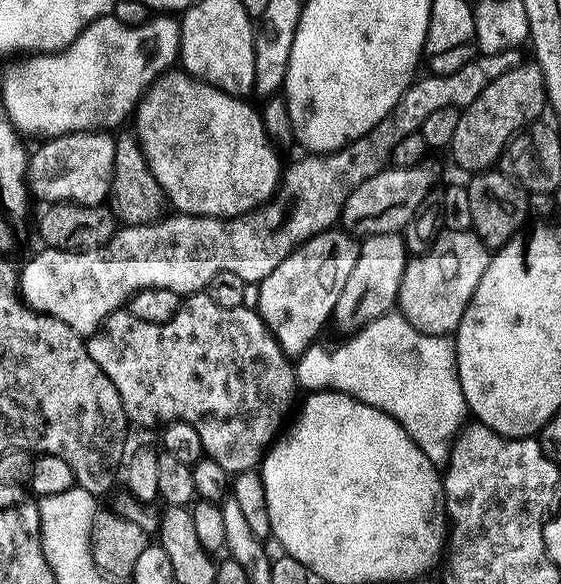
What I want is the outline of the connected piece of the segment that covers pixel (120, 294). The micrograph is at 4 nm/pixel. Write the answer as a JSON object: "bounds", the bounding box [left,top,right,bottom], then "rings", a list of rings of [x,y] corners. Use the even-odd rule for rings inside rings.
{"bounds":[19,50,523,337],"rings":[[[520,50],[500,51],[490,55],[478,54],[455,73],[430,74],[429,79],[418,78],[405,90],[395,109],[391,109],[391,113],[387,113],[387,117],[383,117],[383,121],[375,125],[375,129],[371,129],[349,146],[342,147],[340,151],[309,153],[304,156],[306,159],[297,159],[290,167],[288,164],[272,199],[245,215],[236,215],[234,219],[216,219],[210,215],[173,213],[173,216],[170,214],[162,217],[156,223],[122,226],[113,232],[113,236],[102,247],[95,249],[60,251],[54,247],[45,247],[25,268],[20,268],[19,294],[34,311],[55,317],[63,321],[63,325],[75,329],[75,333],[88,337],[101,328],[108,315],[122,310],[134,295],[152,287],[171,289],[176,295],[188,297],[204,292],[215,273],[236,273],[238,277],[243,277],[247,285],[260,284],[267,277],[267,273],[271,273],[271,269],[275,269],[275,265],[279,265],[279,261],[286,259],[296,247],[300,247],[311,237],[330,230],[340,220],[347,197],[351,197],[351,193],[360,183],[375,177],[375,173],[390,166],[395,145],[399,145],[403,137],[420,131],[429,114],[444,107],[464,109],[471,105],[471,101],[475,101],[475,97],[479,97],[479,93],[483,93],[483,89],[487,89],[487,85],[495,81],[495,77],[503,77],[507,69],[515,69],[523,62],[521,54]]]}

